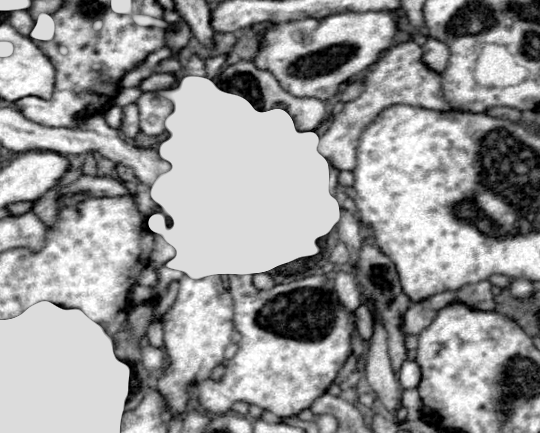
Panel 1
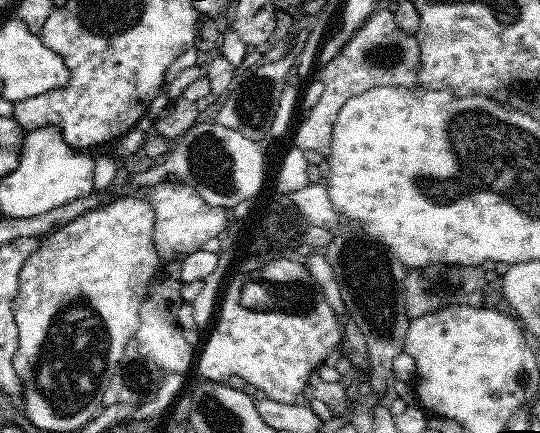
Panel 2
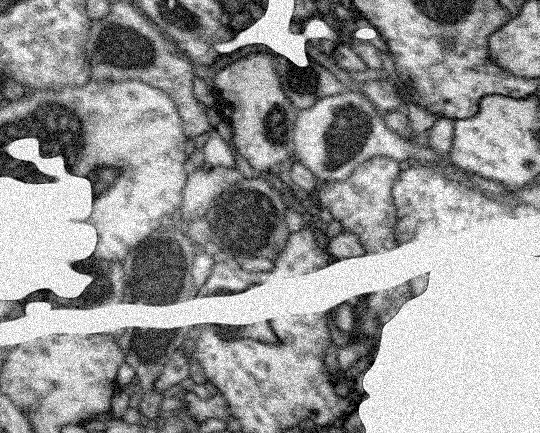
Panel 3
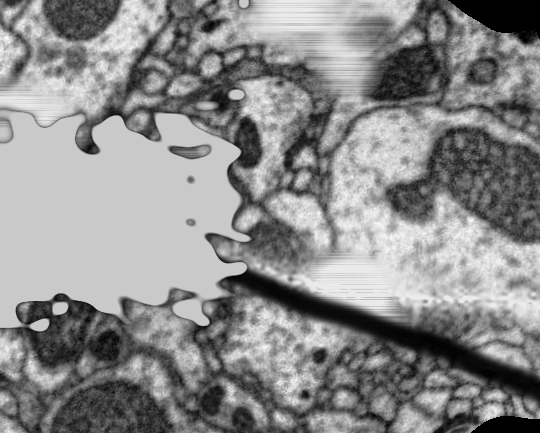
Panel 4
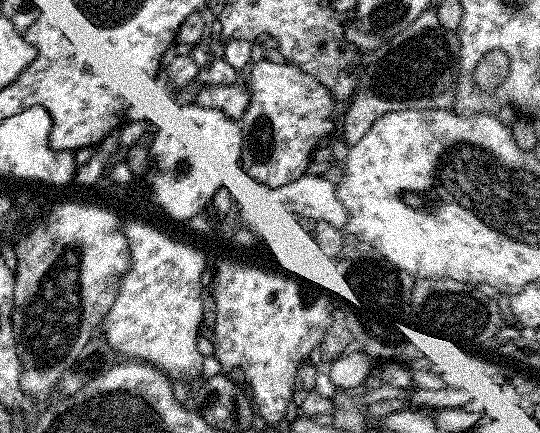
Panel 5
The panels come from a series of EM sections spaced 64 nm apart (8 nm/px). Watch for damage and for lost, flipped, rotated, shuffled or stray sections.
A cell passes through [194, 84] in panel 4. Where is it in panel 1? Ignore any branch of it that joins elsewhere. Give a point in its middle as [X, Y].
[155, 82]

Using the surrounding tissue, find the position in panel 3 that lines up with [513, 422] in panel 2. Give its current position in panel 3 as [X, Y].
[21, 426]

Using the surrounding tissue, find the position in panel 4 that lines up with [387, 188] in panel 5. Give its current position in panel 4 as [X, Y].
[371, 185]

